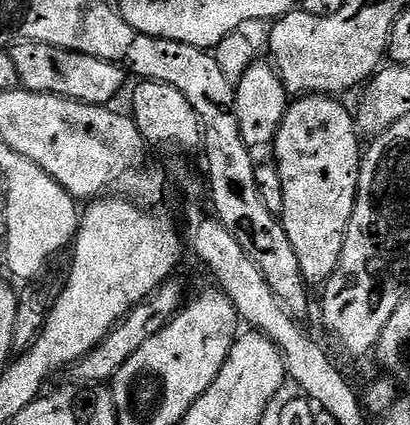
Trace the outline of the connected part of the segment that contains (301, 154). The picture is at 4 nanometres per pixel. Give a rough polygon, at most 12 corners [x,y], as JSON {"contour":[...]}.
{"contour":[[306,93],[272,144],[280,218],[311,283],[338,268],[363,152],[355,116]]}

